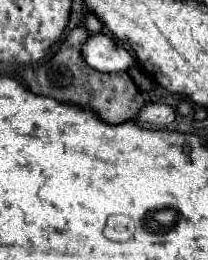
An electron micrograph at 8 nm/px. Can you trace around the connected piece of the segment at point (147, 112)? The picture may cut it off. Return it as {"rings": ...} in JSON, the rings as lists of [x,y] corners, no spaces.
{"rings":[[[148,103],[140,109],[140,115],[136,115],[136,123],[146,123],[156,129],[166,129],[176,119],[174,109],[162,103]]]}

